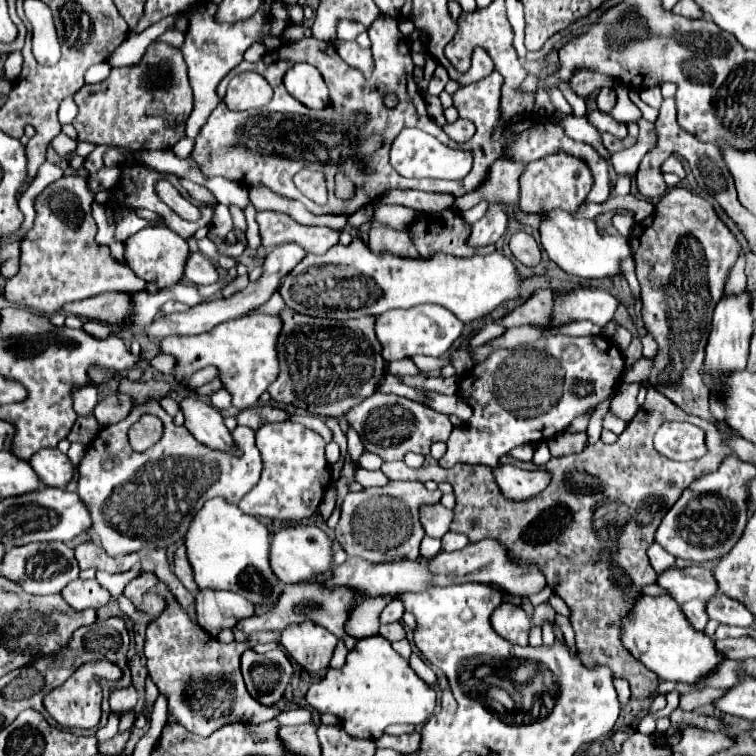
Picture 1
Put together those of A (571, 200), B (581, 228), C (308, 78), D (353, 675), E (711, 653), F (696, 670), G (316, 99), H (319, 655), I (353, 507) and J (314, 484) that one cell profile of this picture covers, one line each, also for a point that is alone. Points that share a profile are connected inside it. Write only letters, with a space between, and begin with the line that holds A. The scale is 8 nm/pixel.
A
B
C G
D
E F
H
I
J

